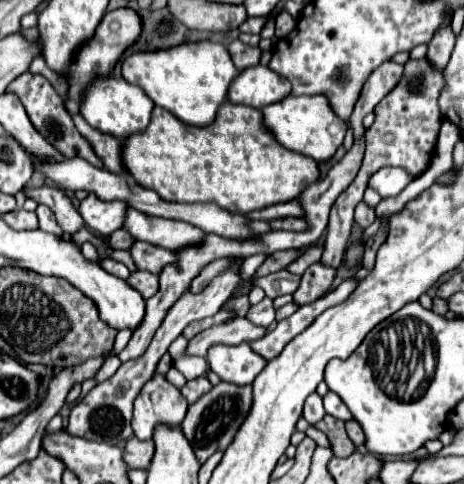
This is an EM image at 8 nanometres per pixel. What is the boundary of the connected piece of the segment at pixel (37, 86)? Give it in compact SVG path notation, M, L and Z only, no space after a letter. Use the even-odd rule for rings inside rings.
M24 72L20 74L16 80L12 80L8 84L8 90L18 94L26 112L28 112L28 118L30 122L34 124L34 128L64 156L80 156L84 160L88 160L90 164L96 164L98 168L102 168L100 164L100 158L96 156L94 148L90 146L90 142L80 134L76 132L76 126L72 122L72 116L70 112L66 110L62 98L56 94L56 90L50 86L50 82L42 76L42 74L30 74L30 72Z

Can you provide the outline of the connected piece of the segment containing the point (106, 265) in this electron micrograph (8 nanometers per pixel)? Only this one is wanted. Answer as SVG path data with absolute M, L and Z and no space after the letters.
M110 258L100 260L100 266L102 266L108 274L114 274L114 276L118 276L118 278L122 278L122 280L126 280L128 274L130 274L130 270L128 270L122 262L116 262L116 260L110 260Z

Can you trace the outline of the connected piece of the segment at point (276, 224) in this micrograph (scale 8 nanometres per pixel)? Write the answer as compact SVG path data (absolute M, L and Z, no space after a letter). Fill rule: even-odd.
M276 218L270 220L272 230L306 230L306 222L302 218Z

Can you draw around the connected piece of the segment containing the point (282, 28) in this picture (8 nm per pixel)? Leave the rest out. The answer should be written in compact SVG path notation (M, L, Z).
M282 10L278 16L276 16L276 38L284 38L288 36L296 26L296 20L286 12Z

